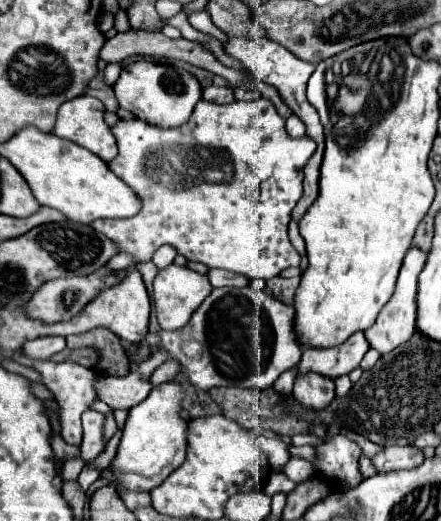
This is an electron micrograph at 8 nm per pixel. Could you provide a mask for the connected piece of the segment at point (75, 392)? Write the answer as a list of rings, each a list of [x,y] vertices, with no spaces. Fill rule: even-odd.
[[[22,357],[16,359],[16,361],[42,373],[44,385],[54,393],[54,397],[56,397],[56,401],[60,405],[60,421],[62,421],[62,437],[64,437],[64,441],[70,443],[70,445],[80,445],[82,443],[82,423],[80,423],[80,417],[82,417],[84,411],[88,411],[92,407],[94,401],[98,401],[94,369],[82,367],[78,363],[72,363],[72,361],[54,363],[54,361],[32,361],[32,359],[22,359]]]

